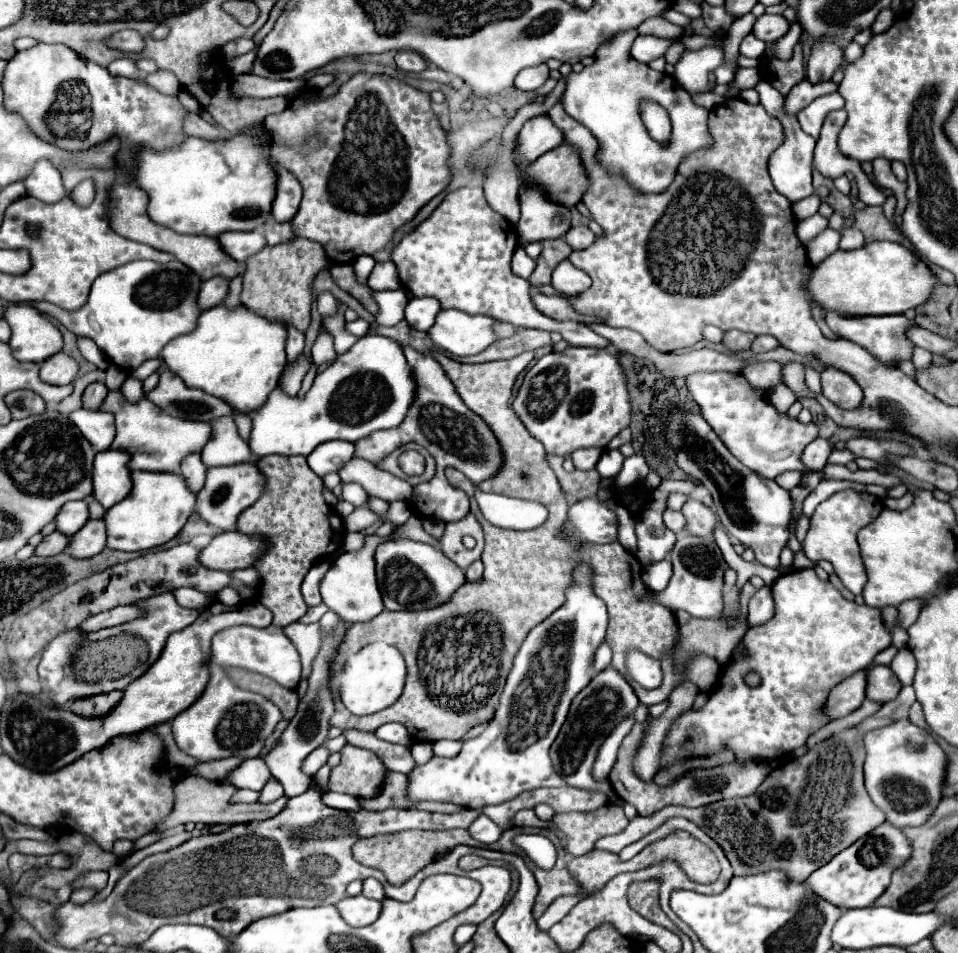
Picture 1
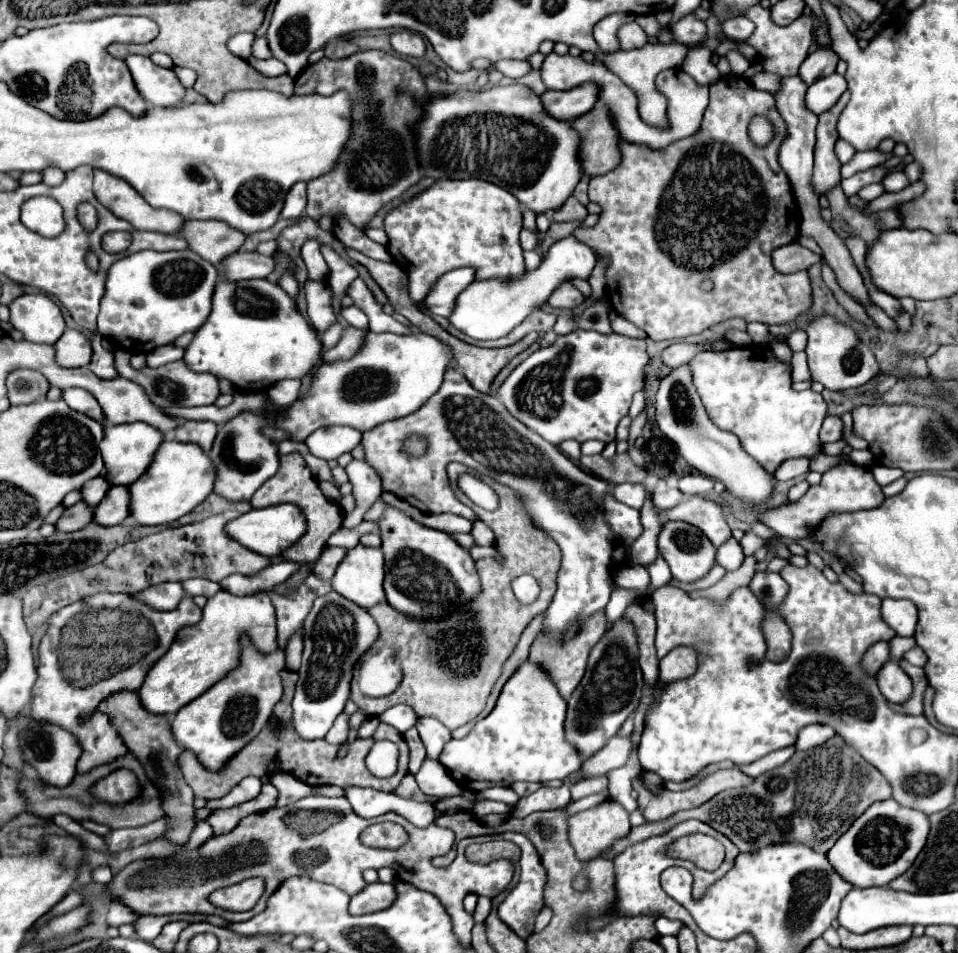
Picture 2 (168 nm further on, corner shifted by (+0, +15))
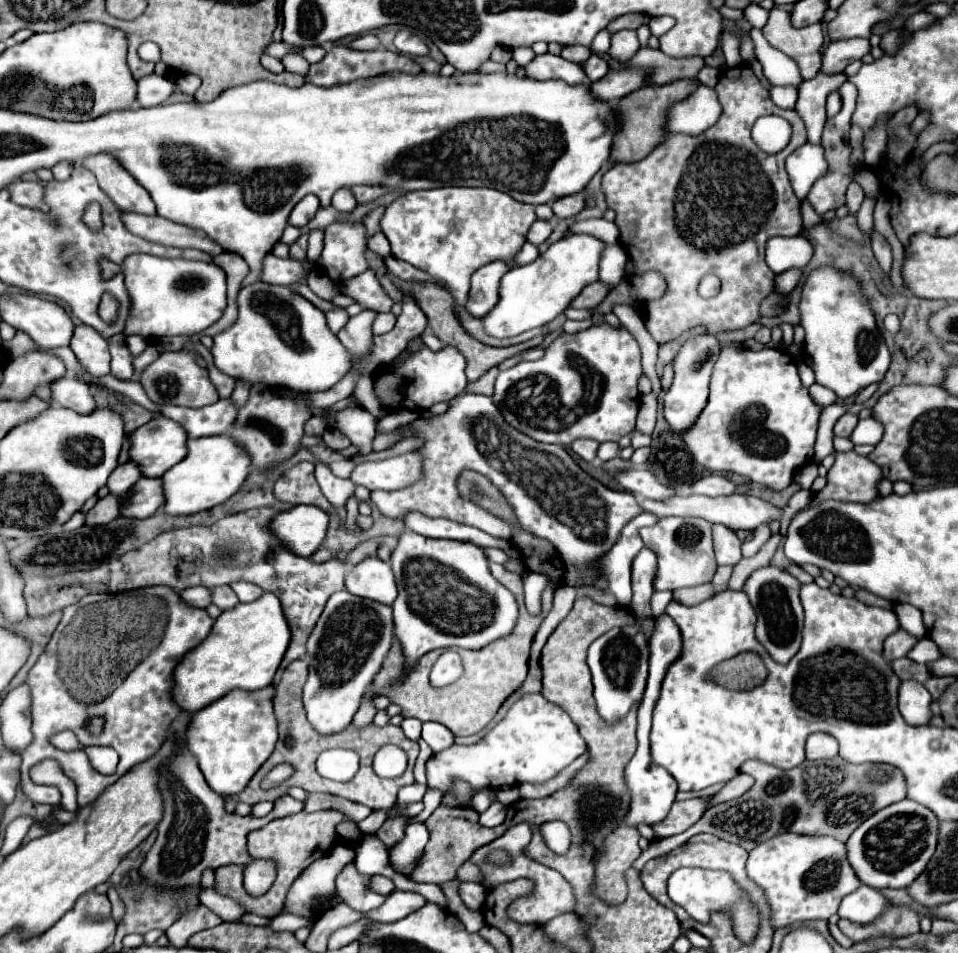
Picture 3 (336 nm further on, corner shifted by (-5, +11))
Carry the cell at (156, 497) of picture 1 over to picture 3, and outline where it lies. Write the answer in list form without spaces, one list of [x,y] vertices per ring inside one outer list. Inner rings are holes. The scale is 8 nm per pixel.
[[[213,435],[189,439],[187,457],[163,475],[165,505],[163,511],[171,515],[189,515],[225,503],[235,495],[251,471],[251,457],[229,435]]]

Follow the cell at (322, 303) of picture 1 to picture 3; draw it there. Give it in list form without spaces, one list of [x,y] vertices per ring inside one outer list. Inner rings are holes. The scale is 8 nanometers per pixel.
[[[321,229],[309,231],[309,251],[307,251],[307,259],[315,263],[317,257],[321,255],[321,249],[323,249],[323,231]]]

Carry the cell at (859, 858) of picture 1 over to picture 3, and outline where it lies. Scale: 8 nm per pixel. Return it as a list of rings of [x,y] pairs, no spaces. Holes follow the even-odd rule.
[[[903,799],[879,813],[871,815],[847,841],[847,857],[857,877],[875,889],[909,887],[923,871],[935,853],[939,821],[931,809],[917,801]]]

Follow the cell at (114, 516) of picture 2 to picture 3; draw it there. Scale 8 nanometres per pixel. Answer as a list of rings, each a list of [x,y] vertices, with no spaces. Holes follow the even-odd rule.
[[[143,477],[137,481],[127,497],[123,497],[123,517],[151,517],[165,505],[165,493],[161,493],[161,479]]]

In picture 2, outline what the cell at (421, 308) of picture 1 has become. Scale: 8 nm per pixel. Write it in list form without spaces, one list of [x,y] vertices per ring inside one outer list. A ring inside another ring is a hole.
[[[454,269],[454,271],[448,271],[442,277],[438,277],[436,283],[432,283],[432,289],[424,297],[422,305],[432,315],[448,317],[452,307],[454,307],[454,299],[472,281],[474,281],[474,269]]]

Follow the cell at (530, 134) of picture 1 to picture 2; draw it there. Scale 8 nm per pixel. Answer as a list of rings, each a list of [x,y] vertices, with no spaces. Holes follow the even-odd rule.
[[[592,83],[570,91],[546,91],[542,93],[542,105],[546,113],[558,121],[570,121],[588,113],[598,101],[598,87]]]

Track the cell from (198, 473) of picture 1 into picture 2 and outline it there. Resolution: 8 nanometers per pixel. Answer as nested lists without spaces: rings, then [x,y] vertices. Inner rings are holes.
[[[184,421],[176,431],[174,439],[180,443],[194,443],[204,449],[204,453],[210,451],[212,441],[216,437],[216,423],[212,421]]]

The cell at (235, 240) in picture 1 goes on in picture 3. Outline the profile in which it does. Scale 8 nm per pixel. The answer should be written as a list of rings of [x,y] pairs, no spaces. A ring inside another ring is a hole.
[[[123,211],[121,221],[133,235],[139,235],[147,241],[153,241],[165,247],[193,247],[209,253],[211,257],[223,253],[223,249],[217,243],[213,243],[205,233],[167,221],[159,215],[139,215],[139,213]]]

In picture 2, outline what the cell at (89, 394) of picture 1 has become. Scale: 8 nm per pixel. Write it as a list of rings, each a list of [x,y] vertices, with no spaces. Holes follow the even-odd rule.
[[[100,335],[94,337],[92,341],[92,349],[94,349],[94,355],[92,355],[92,361],[90,361],[90,369],[92,373],[96,373],[100,379],[112,379],[116,377],[116,369],[114,369],[114,355],[110,351],[106,351],[102,345],[100,345]]]

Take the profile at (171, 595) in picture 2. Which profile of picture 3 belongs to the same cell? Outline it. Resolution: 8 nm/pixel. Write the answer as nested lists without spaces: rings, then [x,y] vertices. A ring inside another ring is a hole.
[[[189,587],[189,589],[181,591],[181,599],[183,599],[185,603],[193,605],[193,607],[201,607],[201,609],[205,609],[205,607],[211,605],[211,597],[209,597],[209,593],[211,593],[211,591],[205,589],[205,587]]]

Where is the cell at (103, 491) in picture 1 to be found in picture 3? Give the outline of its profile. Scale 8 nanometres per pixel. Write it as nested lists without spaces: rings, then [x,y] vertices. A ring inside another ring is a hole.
[[[161,415],[131,435],[131,461],[141,467],[145,477],[161,477],[185,457],[187,439],[181,425]]]

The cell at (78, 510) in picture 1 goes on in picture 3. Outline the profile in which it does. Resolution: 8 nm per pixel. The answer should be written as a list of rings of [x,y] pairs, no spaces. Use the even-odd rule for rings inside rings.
[[[133,461],[123,463],[123,465],[119,465],[119,467],[111,473],[111,477],[109,477],[109,481],[107,481],[109,493],[123,497],[123,495],[127,495],[127,491],[137,483],[137,479],[141,479],[141,477],[143,477],[143,475],[141,475],[141,469],[139,469],[137,463],[133,463]]]

